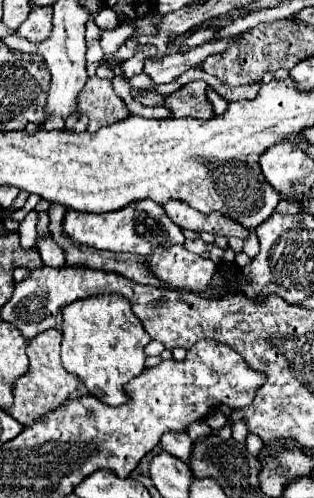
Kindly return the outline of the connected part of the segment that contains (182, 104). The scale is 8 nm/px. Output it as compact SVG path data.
M201 79L189 81L179 91L171 93L163 101L165 107L173 111L175 117L193 117L193 119L213 119L213 105L207 99L207 83Z

